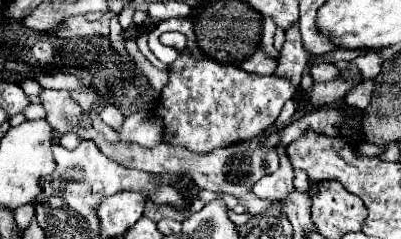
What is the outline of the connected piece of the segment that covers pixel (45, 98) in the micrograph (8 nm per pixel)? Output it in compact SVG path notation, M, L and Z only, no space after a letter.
M45 89L39 97L47 111L47 123L59 133L69 133L71 129L67 127L67 121L77 123L81 117L81 107L73 103L73 95L69 95L69 91Z

